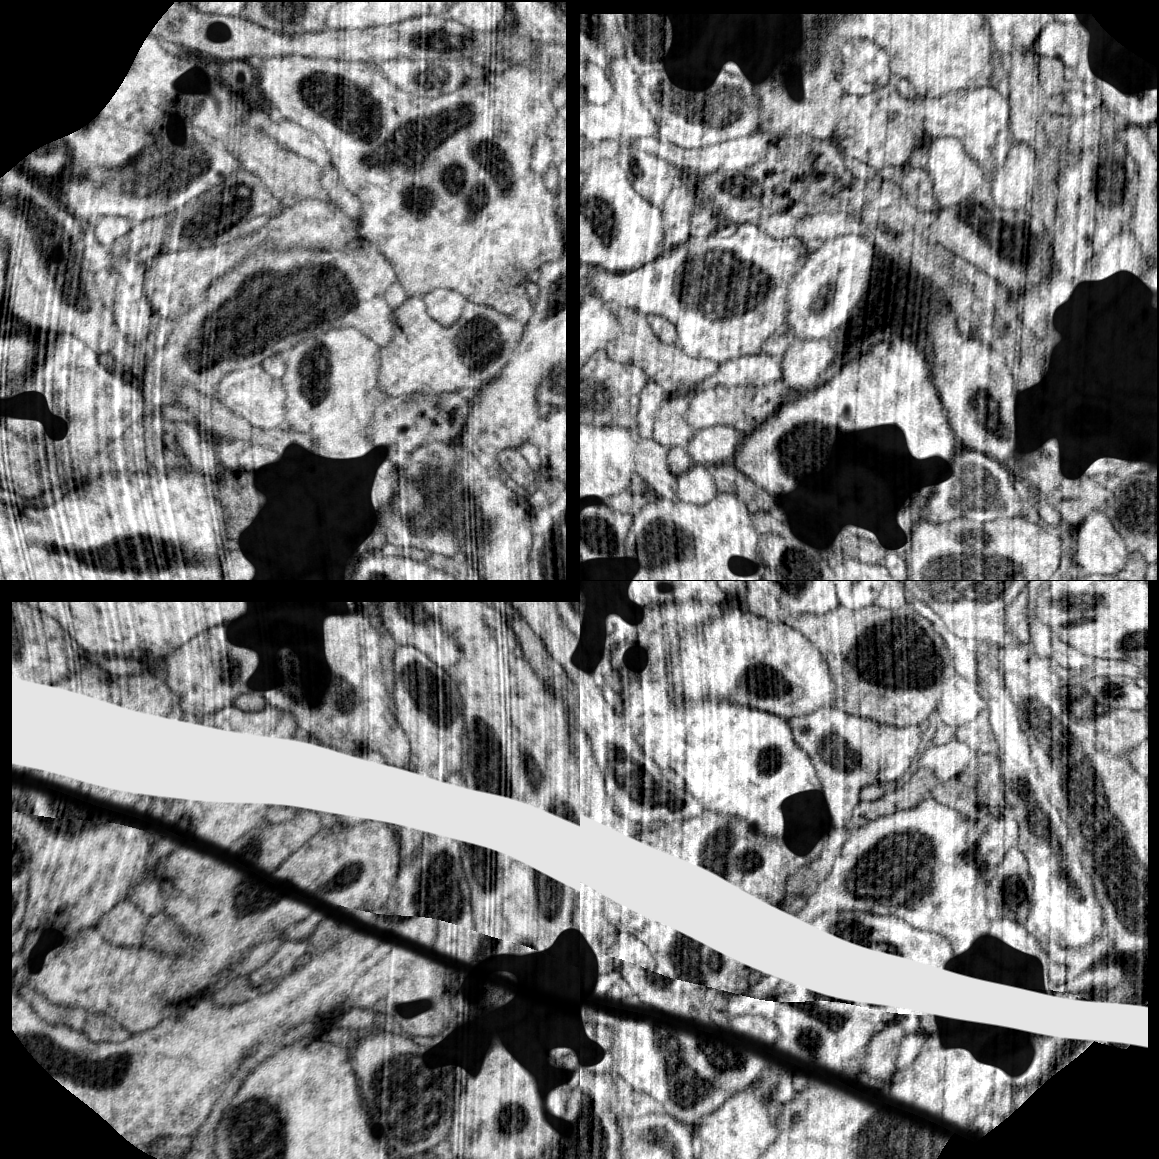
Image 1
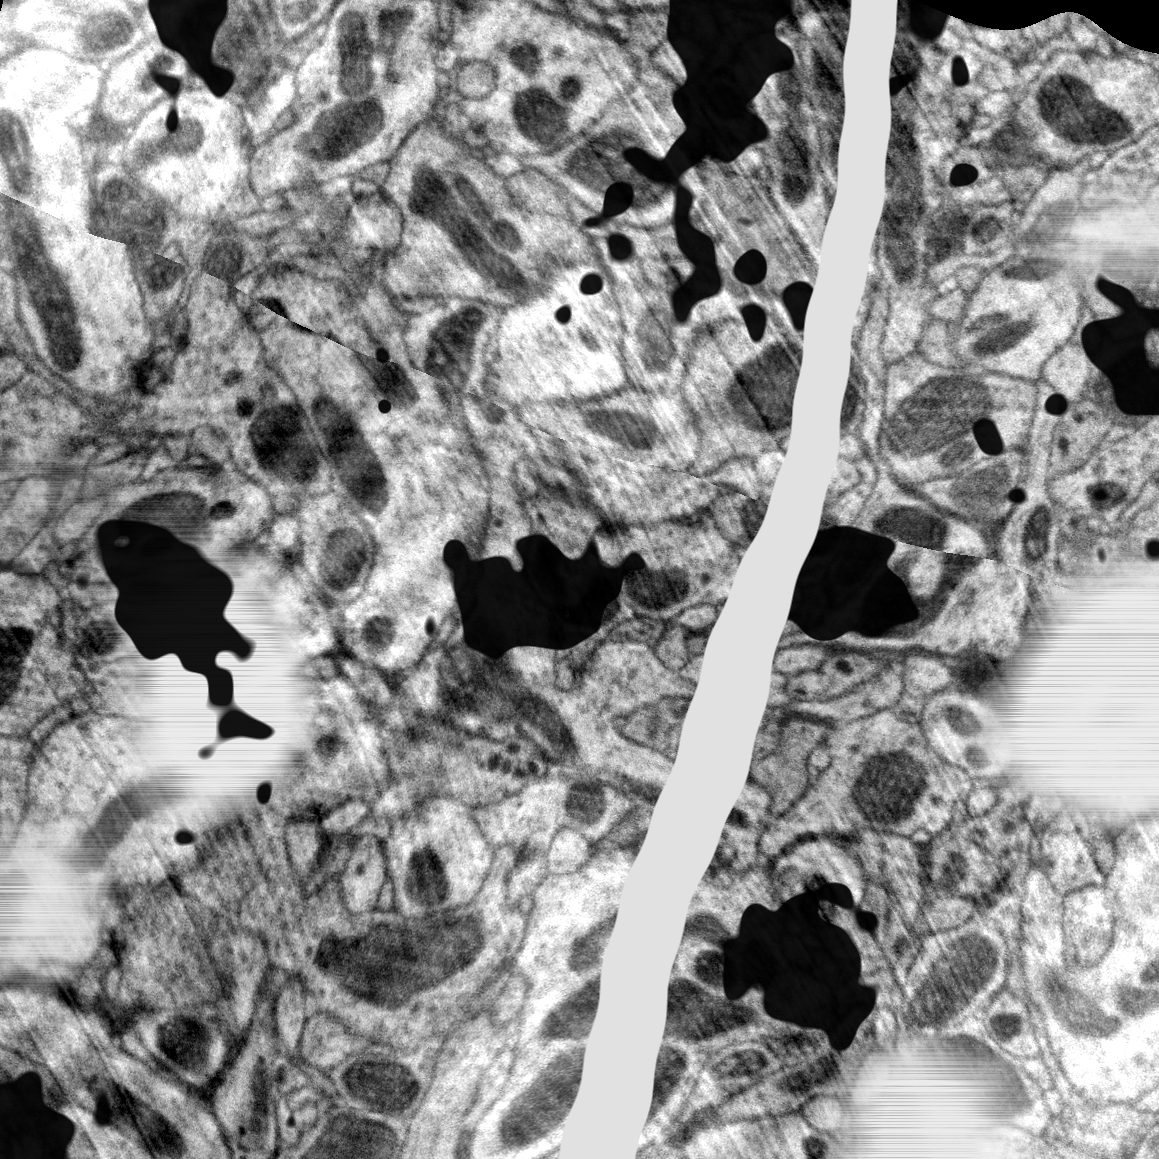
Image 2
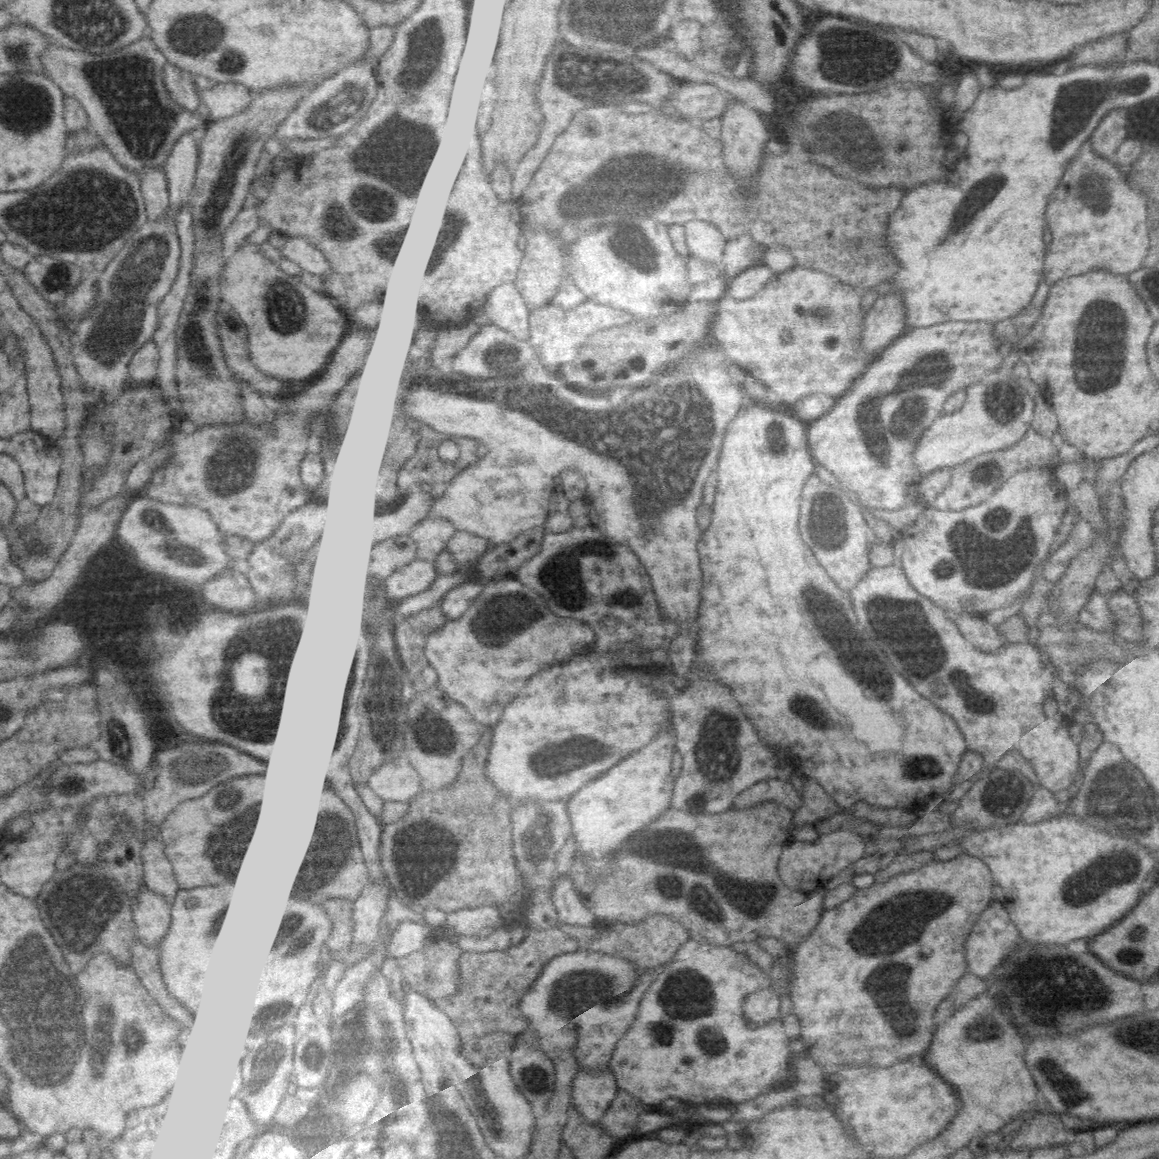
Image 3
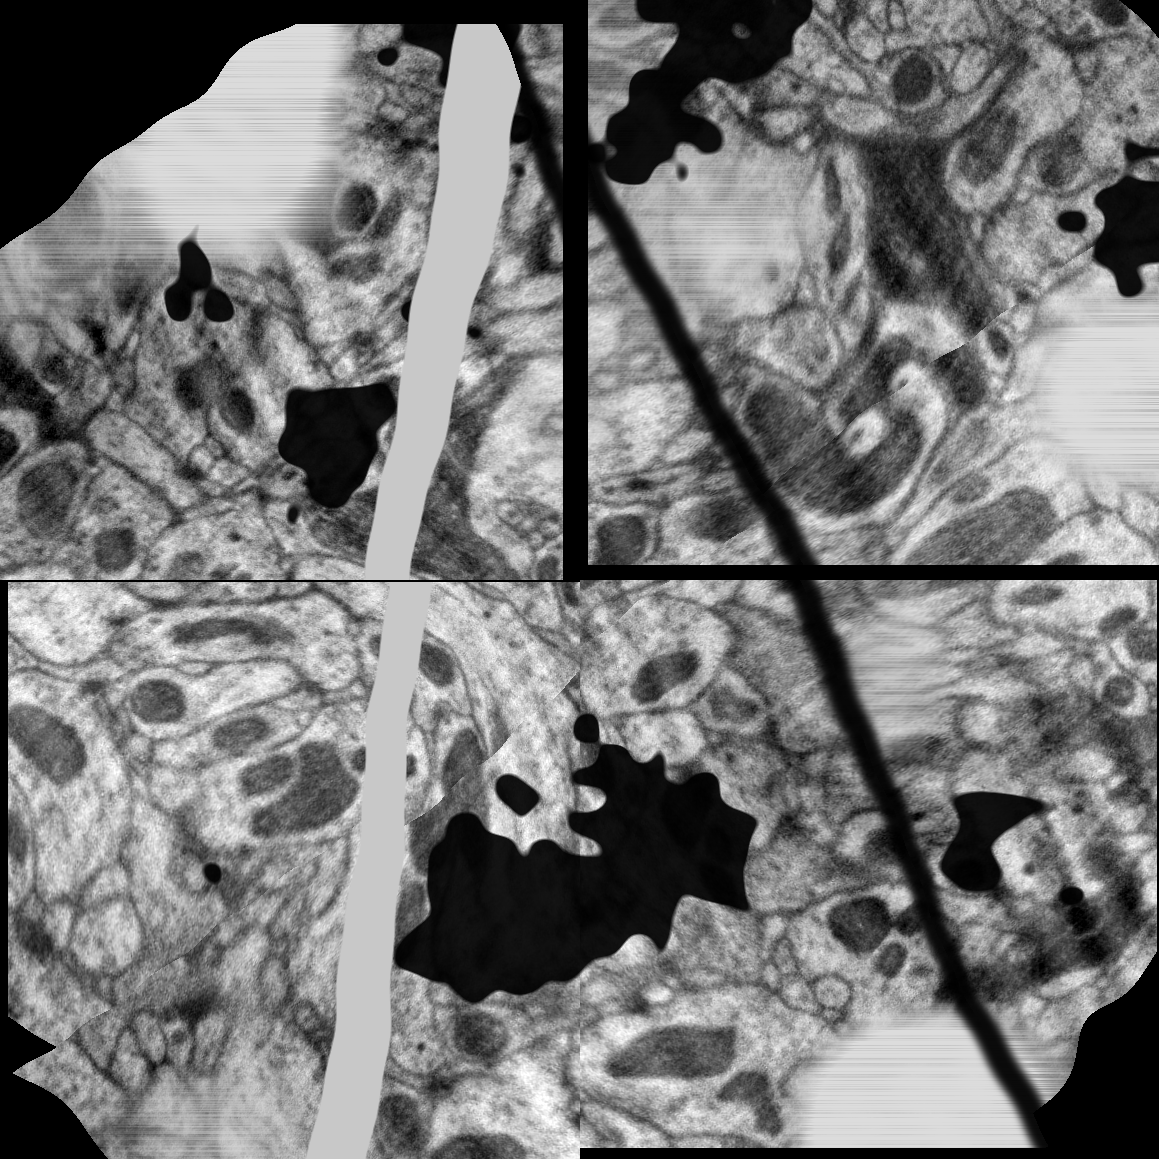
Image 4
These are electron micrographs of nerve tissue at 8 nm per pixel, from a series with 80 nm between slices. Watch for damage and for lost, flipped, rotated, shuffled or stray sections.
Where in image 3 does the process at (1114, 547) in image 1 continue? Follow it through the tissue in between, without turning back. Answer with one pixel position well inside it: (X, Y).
(151, 915)

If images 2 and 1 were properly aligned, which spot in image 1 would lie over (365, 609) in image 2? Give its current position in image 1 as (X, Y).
(408, 630)

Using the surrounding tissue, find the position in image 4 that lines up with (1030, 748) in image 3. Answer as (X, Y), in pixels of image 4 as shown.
(424, 1019)

